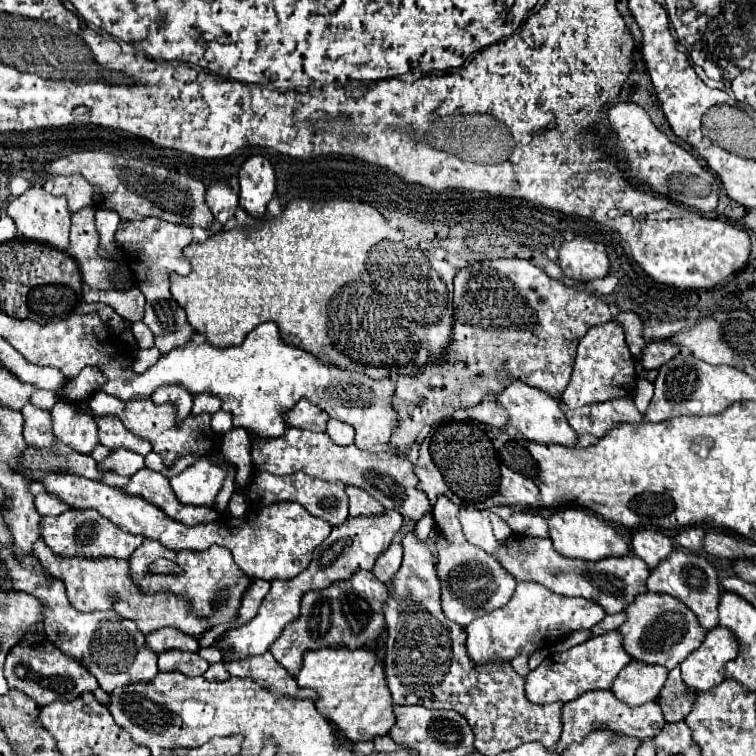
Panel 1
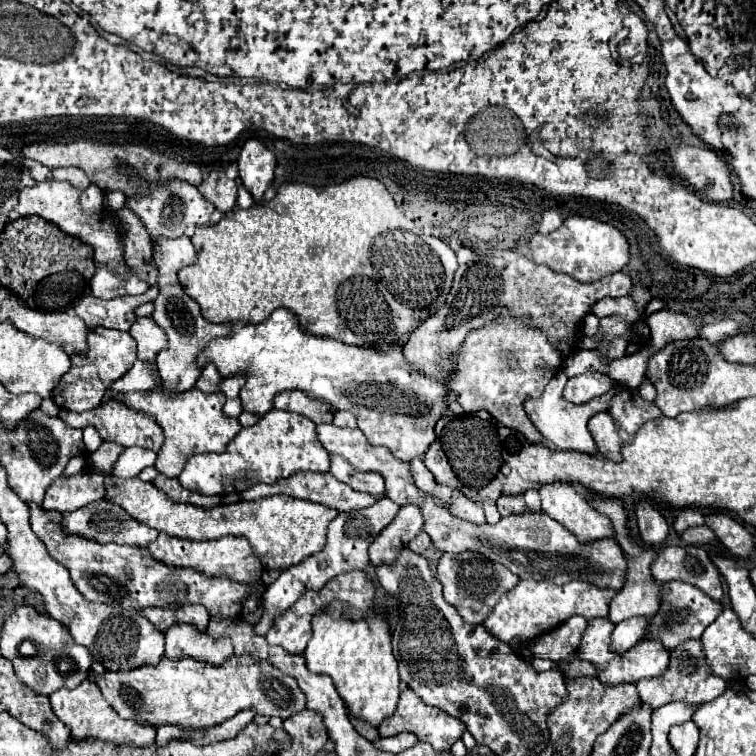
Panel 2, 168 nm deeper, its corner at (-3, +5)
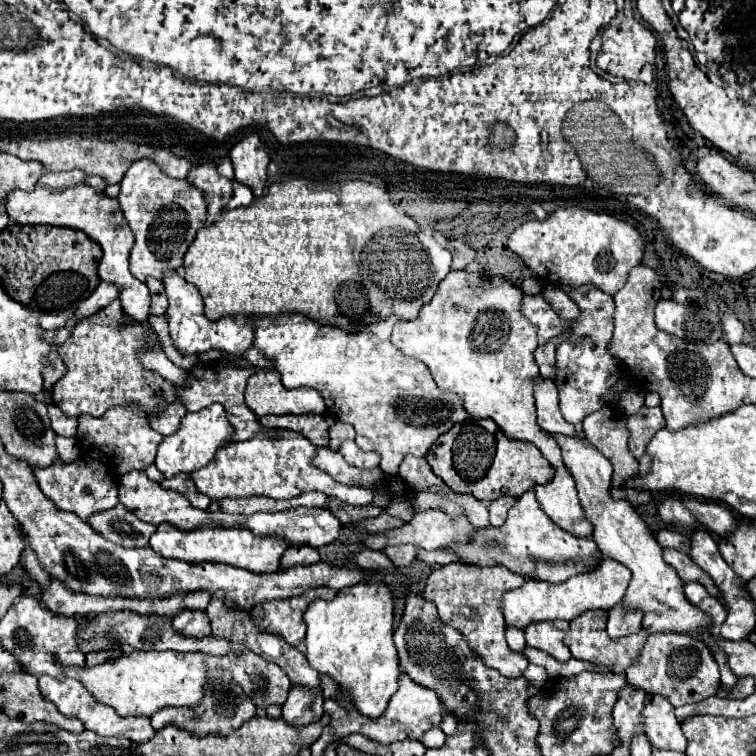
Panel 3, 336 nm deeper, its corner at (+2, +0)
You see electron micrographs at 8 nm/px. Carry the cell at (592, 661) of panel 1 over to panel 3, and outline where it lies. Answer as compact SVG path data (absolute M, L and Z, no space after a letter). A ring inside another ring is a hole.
M620 603L608 611L608 635L610 639L620 639L642 629L640 611L620 611Z

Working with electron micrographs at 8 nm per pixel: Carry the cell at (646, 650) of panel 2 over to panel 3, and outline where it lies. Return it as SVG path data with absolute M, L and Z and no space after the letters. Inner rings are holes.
M586 611L584 615L570 621L570 631L568 631L564 643L568 645L574 659L588 661L592 665L608 667L612 673L626 673L626 669L634 661L638 661L646 639L648 639L648 631L640 631L640 633L634 633L634 635L612 641L612 639L608 639L608 633L606 633L606 615L604 615L604 611Z

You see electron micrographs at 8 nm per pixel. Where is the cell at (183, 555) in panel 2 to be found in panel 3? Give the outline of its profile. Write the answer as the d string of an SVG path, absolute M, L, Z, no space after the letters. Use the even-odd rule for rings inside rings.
M162 523L156 533L150 537L150 547L162 555L162 557L170 557L170 559L182 559L186 563L222 563L222 565L230 565L230 567L240 567L252 573L274 573L276 567L280 567L280 555L286 549L284 543L276 543L276 539L256 539L256 535L248 535L248 531L244 531L244 527L232 527L232 531L220 531L220 527L200 527L200 531L180 531L168 523Z

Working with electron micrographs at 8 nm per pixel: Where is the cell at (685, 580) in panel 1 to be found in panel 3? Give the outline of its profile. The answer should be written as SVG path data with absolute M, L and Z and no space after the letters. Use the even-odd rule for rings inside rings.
M664 549L664 561L676 569L678 577L684 581L684 583L690 583L690 581L696 581L700 585L706 587L706 591L716 597L718 595L718 587L714 585L714 581L710 579L708 573L704 573L688 555L684 553L678 553L676 549Z

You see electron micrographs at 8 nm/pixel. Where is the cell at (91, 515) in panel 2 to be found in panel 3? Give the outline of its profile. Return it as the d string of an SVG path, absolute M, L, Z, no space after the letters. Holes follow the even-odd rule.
M116 505L114 509L94 513L88 519L88 525L104 539L122 547L148 547L148 539L156 531L154 525L144 523L132 513L128 513L124 505Z

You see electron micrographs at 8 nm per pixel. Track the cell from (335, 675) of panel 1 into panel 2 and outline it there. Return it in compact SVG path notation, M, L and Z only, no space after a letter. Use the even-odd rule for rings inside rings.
M331 602L325 610L313 616L313 636L303 652L307 668L317 674L329 674L333 684L355 718L379 726L397 710L399 702L399 672L397 660L391 652L391 632L387 618L375 608L361 620L345 616L347 602Z

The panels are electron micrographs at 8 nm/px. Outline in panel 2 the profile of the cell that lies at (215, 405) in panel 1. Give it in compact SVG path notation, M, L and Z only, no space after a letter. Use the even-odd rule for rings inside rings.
M203 366L203 372L195 386L201 392L211 394L211 392L219 392L219 382L221 382L221 374L217 374L217 366Z

